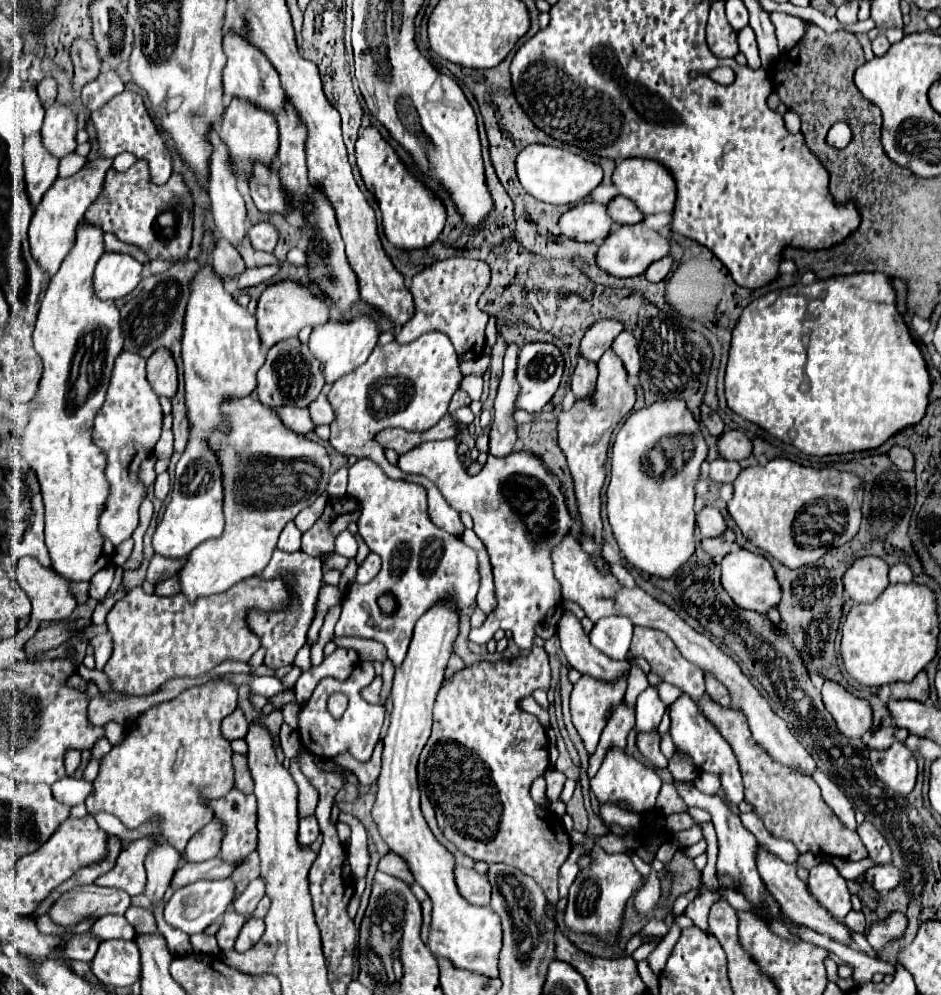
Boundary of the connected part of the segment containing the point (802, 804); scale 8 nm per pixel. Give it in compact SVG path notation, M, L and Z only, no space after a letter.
M704 694L704 698L704 716L718 728L740 762L740 772L746 786L744 800L754 806L754 812L764 820L766 828L774 836L792 840L802 854L812 852L816 856L824 854L848 860L862 860L868 856L868 850L862 844L860 836L838 820L832 808L822 800L820 788L812 778L800 776L798 772L792 772L792 768L784 768L784 764L772 760L768 752L764 752L764 748L760 748L760 744L756 744L756 740L752 738L748 722L744 720L744 714L740 710L720 708L720 704L716 704L708 694Z

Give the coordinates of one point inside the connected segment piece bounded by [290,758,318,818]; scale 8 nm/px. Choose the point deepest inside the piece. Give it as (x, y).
(307, 797)

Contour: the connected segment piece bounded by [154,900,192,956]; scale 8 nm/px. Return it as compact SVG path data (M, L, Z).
M158 900L154 904L154 918L156 918L156 924L158 924L158 930L160 934L166 938L168 942L168 948L174 956L184 956L184 954L190 954L192 952L192 946L188 942L188 934L172 928L170 924L166 924L164 916L162 916L162 910L164 910L164 900Z

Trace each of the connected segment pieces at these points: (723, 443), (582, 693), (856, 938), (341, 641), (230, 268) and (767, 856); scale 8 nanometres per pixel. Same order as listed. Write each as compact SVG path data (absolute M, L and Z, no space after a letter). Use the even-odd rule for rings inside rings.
M728 430L718 438L720 456L726 460L744 460L752 454L752 442L738 430Z
M584 676L574 684L574 690L570 694L570 714L572 714L572 724L578 730L588 754L594 754L600 734L608 722L610 712L614 710L614 706L618 706L624 700L624 692L627 688L628 676L620 677L614 683L602 682L600 680L592 680L592 676Z
M852 932L852 944L850 944L850 946L852 946L854 950L862 950L862 952L866 952L866 954L872 956L872 958L878 958L878 954L874 952L874 948L870 948L866 936L862 936L862 934L854 934L854 932Z
M334 636L332 642L340 648L352 648L358 652L360 660L364 662L380 662L384 664L388 660L388 654L386 654L386 648L380 644L380 642L374 642L374 640L364 640L364 638L338 638Z
M224 238L216 240L216 248L212 252L212 266L226 280L232 280L234 276L238 276L246 270L236 248L232 248L232 244L228 244L228 240L224 240Z
M758 846L758 852L756 852L756 866L758 866L758 872L760 872L760 878L764 880L768 892L772 892L776 904L780 904L780 912L784 916L788 916L792 922L796 924L802 924L802 926L808 926L820 934L826 934L830 936L834 942L840 942L840 944L850 944L850 930L838 922L836 918L832 918L828 914L828 910L824 906L820 906L812 894L808 892L806 888L806 882L802 882L798 876L796 876L796 864L788 864L784 860L780 860L778 856L772 856L772 852L768 852L766 848Z

